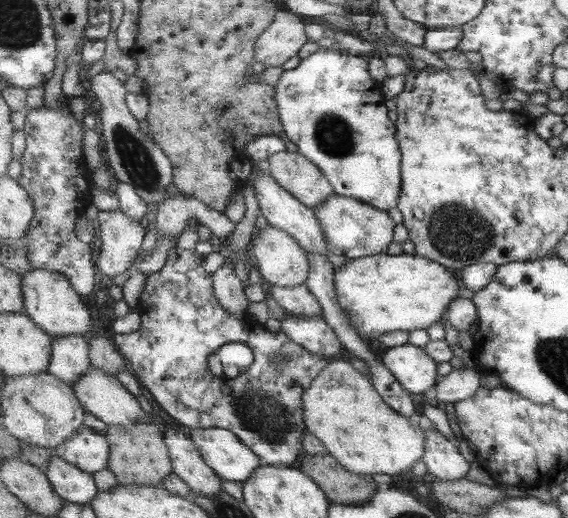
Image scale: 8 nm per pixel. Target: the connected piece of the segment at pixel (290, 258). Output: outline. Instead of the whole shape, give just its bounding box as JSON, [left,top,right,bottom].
[248,224,311,288]

